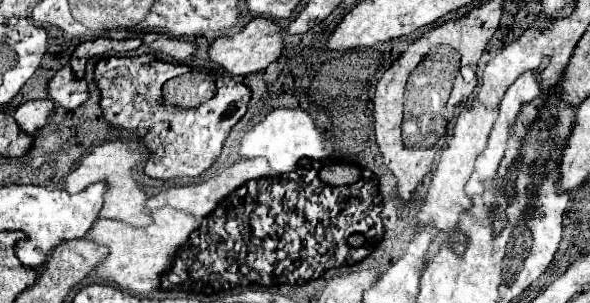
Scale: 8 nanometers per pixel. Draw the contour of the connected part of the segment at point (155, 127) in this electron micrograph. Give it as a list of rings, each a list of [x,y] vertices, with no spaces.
[[[141,55],[141,57],[107,57],[97,63],[95,67],[95,85],[101,91],[101,111],[103,117],[113,127],[127,127],[131,129],[149,149],[149,159],[145,165],[145,175],[153,179],[173,179],[173,177],[197,177],[205,169],[211,167],[211,163],[221,153],[223,141],[229,135],[231,127],[243,117],[247,111],[247,101],[251,99],[251,91],[243,83],[225,81],[225,77],[217,83],[217,93],[213,99],[201,103],[197,109],[181,109],[173,105],[165,105],[161,101],[161,85],[167,79],[165,71],[169,71],[169,63],[161,61],[153,55]]]

